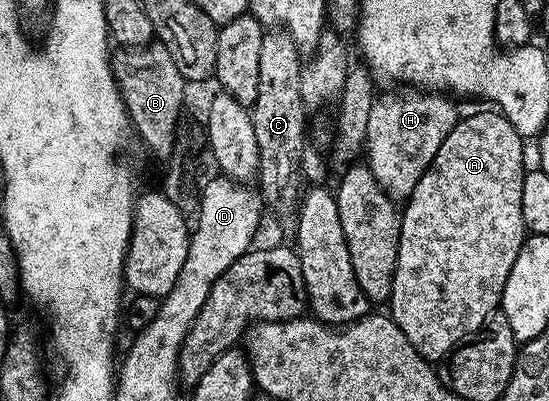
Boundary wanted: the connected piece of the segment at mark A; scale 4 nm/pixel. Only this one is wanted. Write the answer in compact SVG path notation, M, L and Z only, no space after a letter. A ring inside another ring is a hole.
M499 111L492 113L472 113L469 117L461 116L455 127L442 139L442 147L438 147L438 155L430 163L430 167L418 179L418 187L408 197L402 209L400 219L400 242L398 243L398 259L394 271L394 283L390 298L390 316L398 327L402 327L402 335L410 339L414 351L421 353L430 363L440 363L447 358L448 354L457 345L469 340L473 335L479 334L485 325L489 324L490 318L499 310L502 291L506 287L506 279L510 275L510 267L514 267L514 259L518 259L518 251L524 245L526 230L522 219L522 183L526 172L524 165L525 138L510 123L510 119Z

